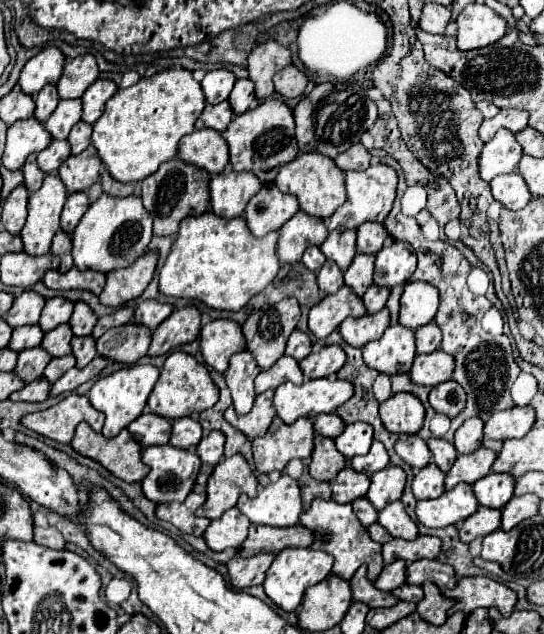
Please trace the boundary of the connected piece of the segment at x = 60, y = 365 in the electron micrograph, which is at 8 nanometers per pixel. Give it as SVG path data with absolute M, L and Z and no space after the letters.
M67 355L67 357L61 357L61 359L51 359L51 363L47 365L47 369L45 369L43 375L49 379L49 383L55 383L71 367L75 367L73 355Z

